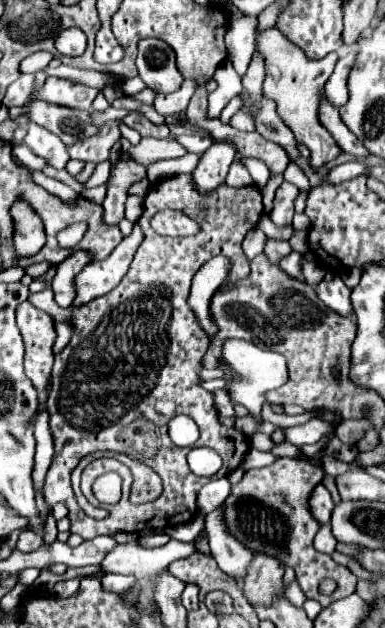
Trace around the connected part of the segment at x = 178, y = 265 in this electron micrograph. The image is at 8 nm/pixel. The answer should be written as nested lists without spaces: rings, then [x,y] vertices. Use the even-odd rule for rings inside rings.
[[[179,174],[179,176],[173,176],[173,178],[159,180],[149,190],[149,194],[145,196],[143,214],[139,218],[139,226],[145,234],[145,240],[137,248],[137,254],[131,262],[129,272],[123,276],[123,280],[119,282],[119,286],[115,290],[111,290],[109,294],[105,294],[101,298],[91,300],[89,304],[85,304],[81,308],[69,308],[69,310],[61,310],[55,304],[55,298],[53,298],[51,290],[29,294],[29,302],[35,308],[53,316],[55,322],[69,320],[69,322],[75,324],[75,334],[73,334],[71,342],[67,344],[67,348],[55,356],[53,374],[51,374],[53,388],[51,388],[49,398],[47,398],[47,412],[49,412],[51,436],[55,440],[55,454],[53,454],[53,462],[49,466],[47,478],[45,478],[43,494],[45,494],[47,504],[51,504],[51,506],[57,504],[57,502],[67,502],[71,532],[79,534],[83,540],[91,540],[91,538],[101,536],[101,534],[115,534],[117,530],[119,532],[141,532],[141,530],[147,528],[151,532],[161,532],[161,530],[165,530],[165,526],[171,526],[173,522],[183,524],[183,522],[189,522],[193,518],[193,514],[197,512],[197,506],[195,506],[197,492],[201,490],[203,484],[207,484],[209,478],[197,476],[189,470],[185,456],[191,448],[179,448],[171,442],[171,438],[167,434],[167,424],[169,424],[171,418],[175,418],[179,414],[191,416],[201,430],[201,436],[199,436],[197,444],[213,448],[223,458],[223,466],[213,478],[227,476],[233,468],[237,468],[243,462],[245,452],[249,452],[247,436],[243,432],[239,432],[237,428],[225,428],[219,422],[219,414],[213,406],[211,392],[201,388],[199,372],[203,370],[203,356],[209,348],[209,340],[207,340],[205,332],[199,328],[199,324],[195,320],[195,314],[187,306],[187,296],[189,296],[193,274],[207,260],[211,260],[219,254],[223,254],[231,262],[231,270],[224,285],[235,283],[249,276],[249,262],[251,260],[243,254],[241,242],[243,242],[245,234],[253,226],[259,224],[261,216],[263,216],[263,202],[261,202],[261,192],[255,184],[243,186],[243,188],[231,188],[231,186],[223,184],[211,194],[199,194],[193,188],[191,174]],[[165,208],[183,210],[189,218],[197,220],[201,224],[201,234],[185,236],[185,238],[167,238],[167,236],[159,236],[157,232],[153,232],[153,228],[149,224],[151,216],[159,210],[165,210]],[[95,450],[115,450],[115,452],[127,454],[129,458],[141,460],[143,464],[153,468],[163,478],[161,496],[153,502],[147,502],[147,504],[133,504],[130,501],[131,474],[129,474],[129,468],[123,466],[121,462],[113,462],[113,458],[99,458],[99,460],[93,460],[83,470],[81,488],[83,488],[85,498],[93,506],[99,506],[99,500],[93,496],[91,486],[93,486],[95,478],[99,478],[107,472],[115,472],[115,474],[121,476],[122,495],[119,504],[111,506],[111,509],[109,508],[107,518],[103,518],[103,520],[89,518],[77,506],[69,478],[71,478],[73,468],[79,464],[79,460],[83,456],[95,452]]]

